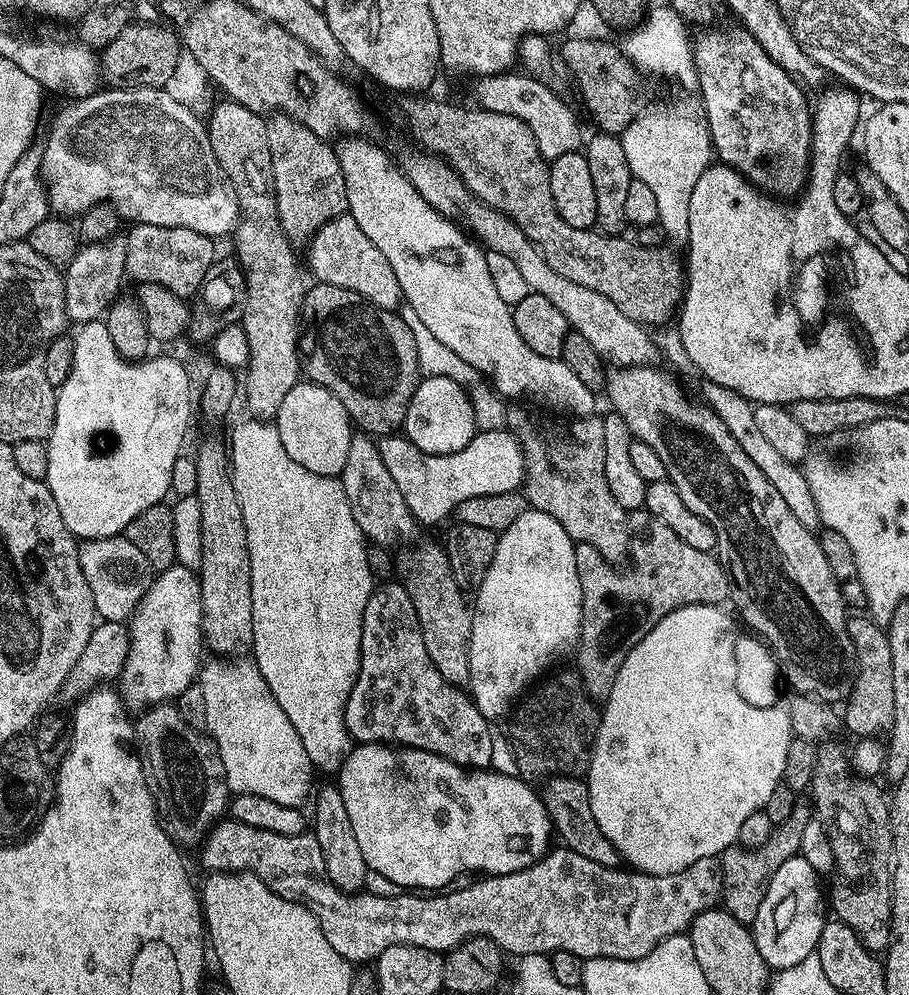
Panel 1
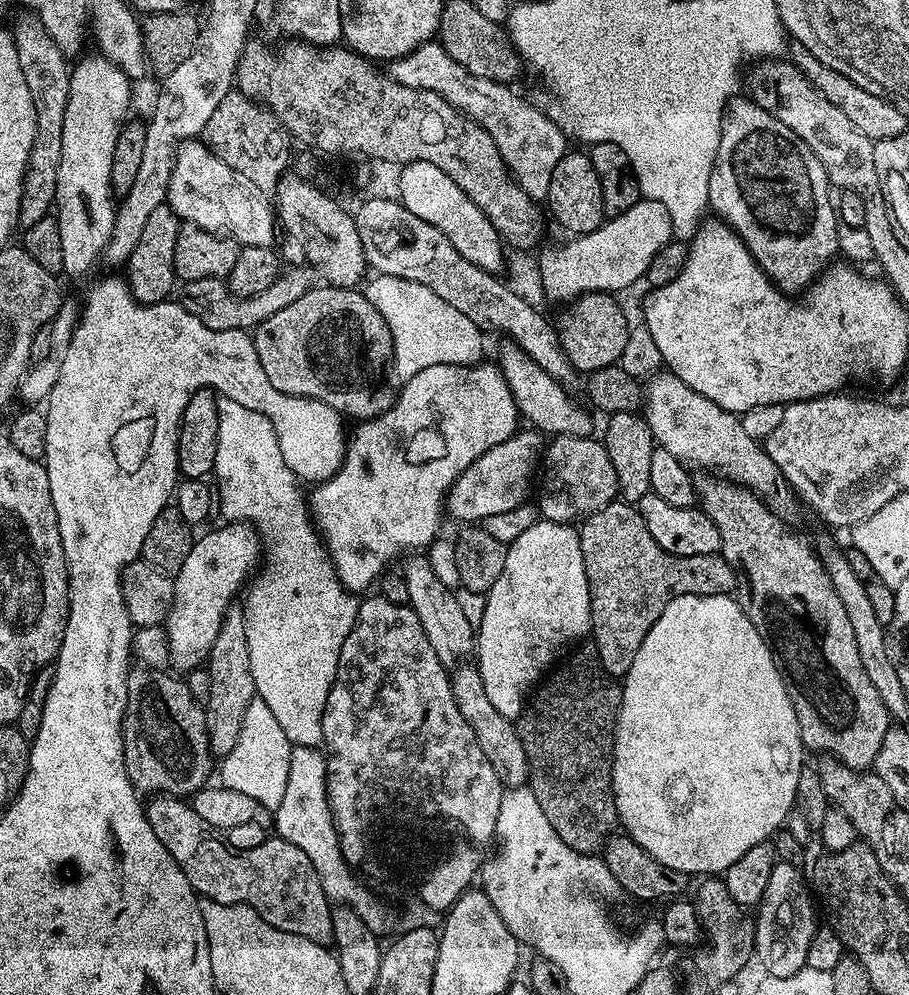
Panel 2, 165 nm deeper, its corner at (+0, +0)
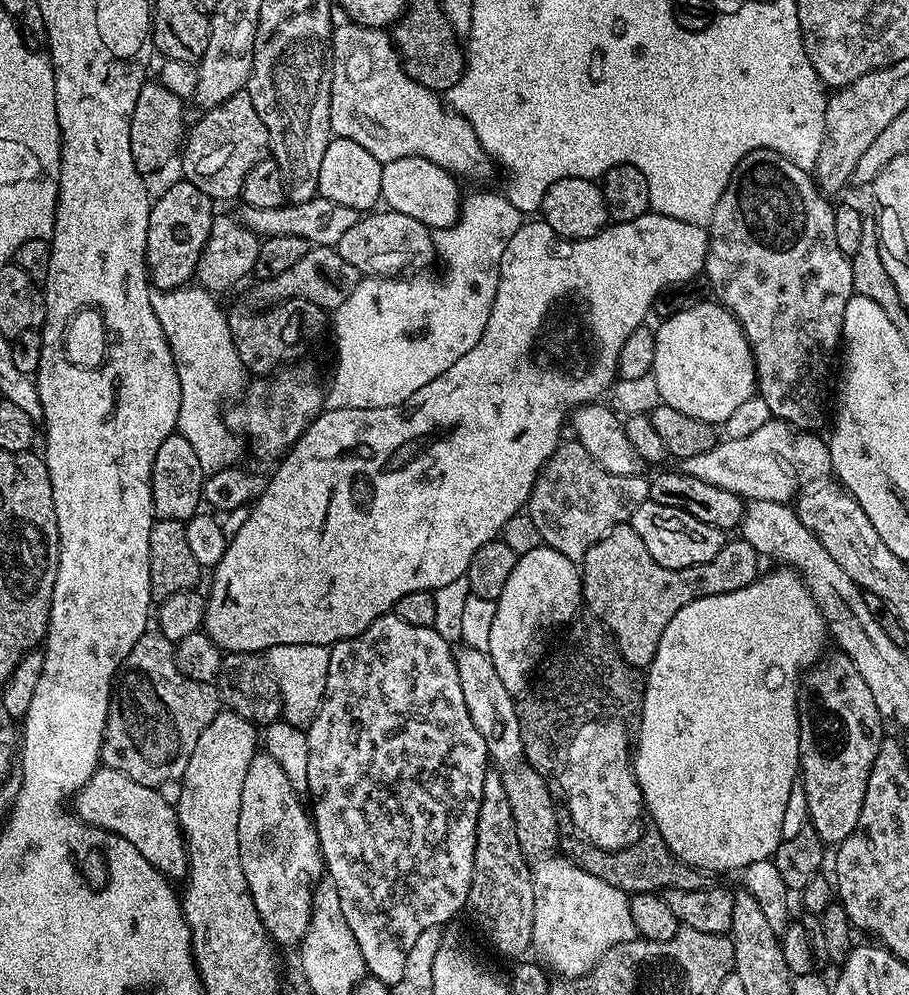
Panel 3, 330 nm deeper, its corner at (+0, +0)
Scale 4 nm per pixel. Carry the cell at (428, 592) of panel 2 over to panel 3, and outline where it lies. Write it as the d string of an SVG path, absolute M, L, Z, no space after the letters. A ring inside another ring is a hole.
M467 646L457 647L454 655L458 682L462 682L462 698L466 698L466 710L470 710L470 722L478 726L478 734L482 734L486 742L489 761L500 770L507 770L521 763L524 760L524 747L516 713L518 704L509 688L502 686L498 679L498 670L494 670L491 658L487 653Z

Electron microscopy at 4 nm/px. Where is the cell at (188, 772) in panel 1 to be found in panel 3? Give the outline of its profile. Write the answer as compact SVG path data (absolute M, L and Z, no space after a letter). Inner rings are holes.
M145 630L138 642L134 642L130 654L126 654L126 658L120 663L118 675L114 680L100 747L103 767L118 770L126 774L126 778L134 778L134 782L142 782L142 786L155 789L159 789L162 782L179 780L186 770L186 762L190 762L190 754L194 754L194 745L198 743L202 730L210 726L210 722L221 708L222 701L215 683L203 684L186 678L176 665L173 642L159 630Z

